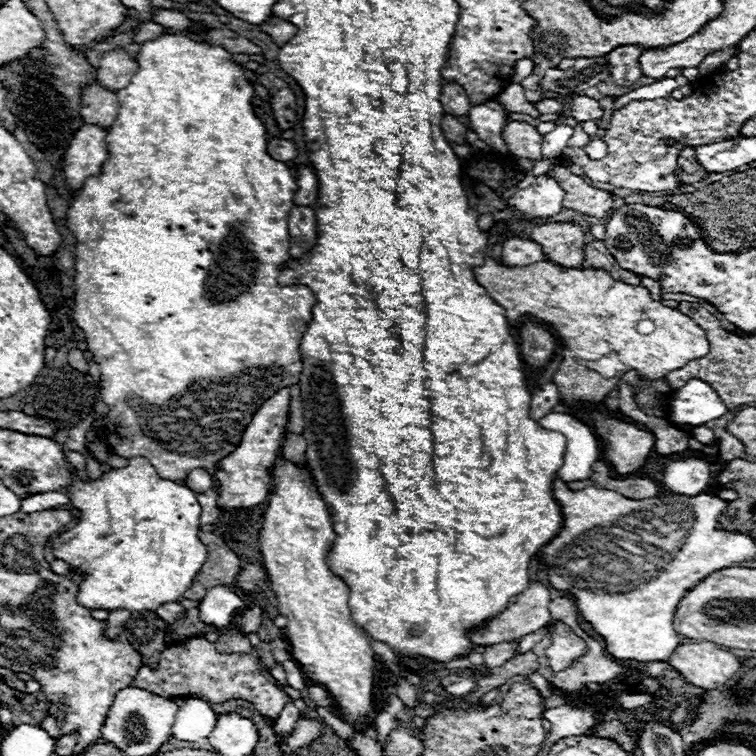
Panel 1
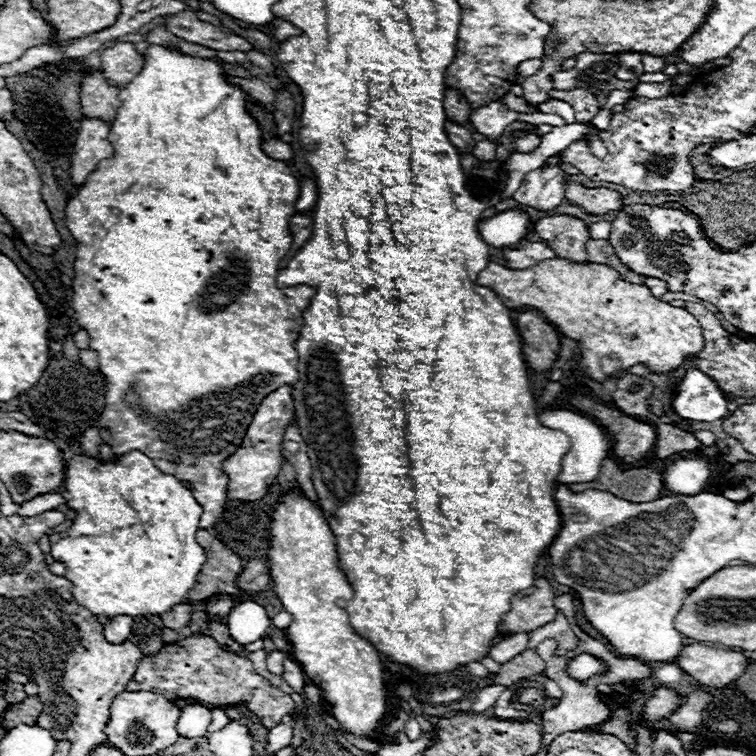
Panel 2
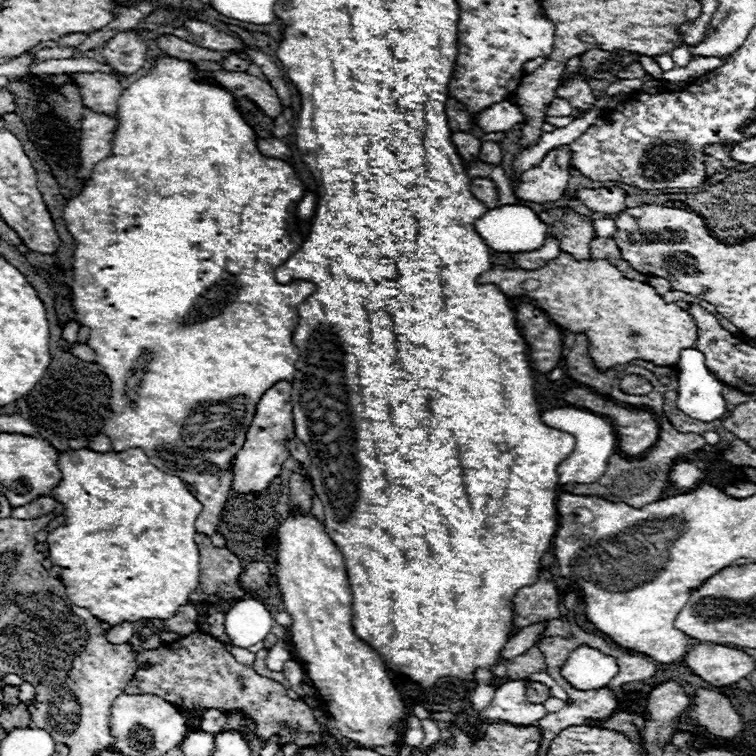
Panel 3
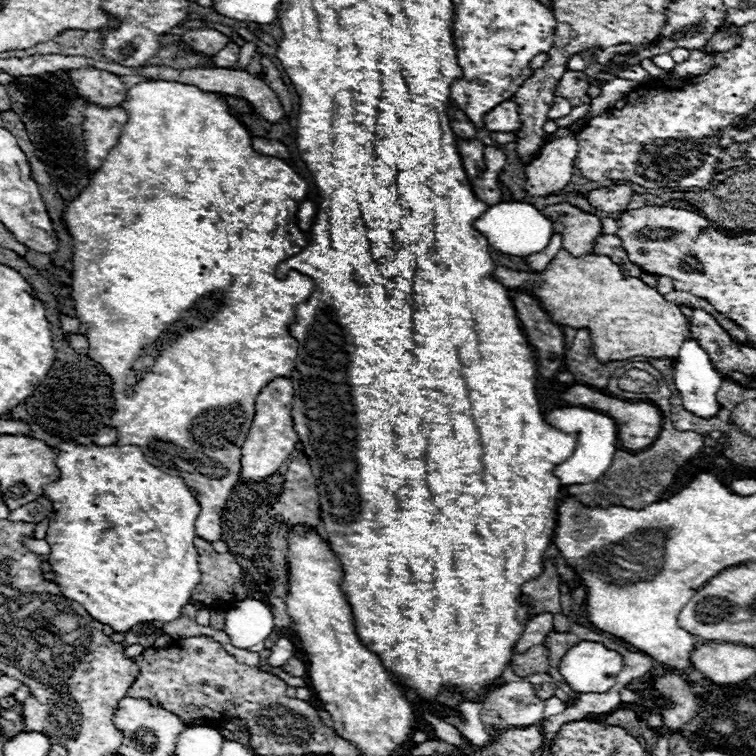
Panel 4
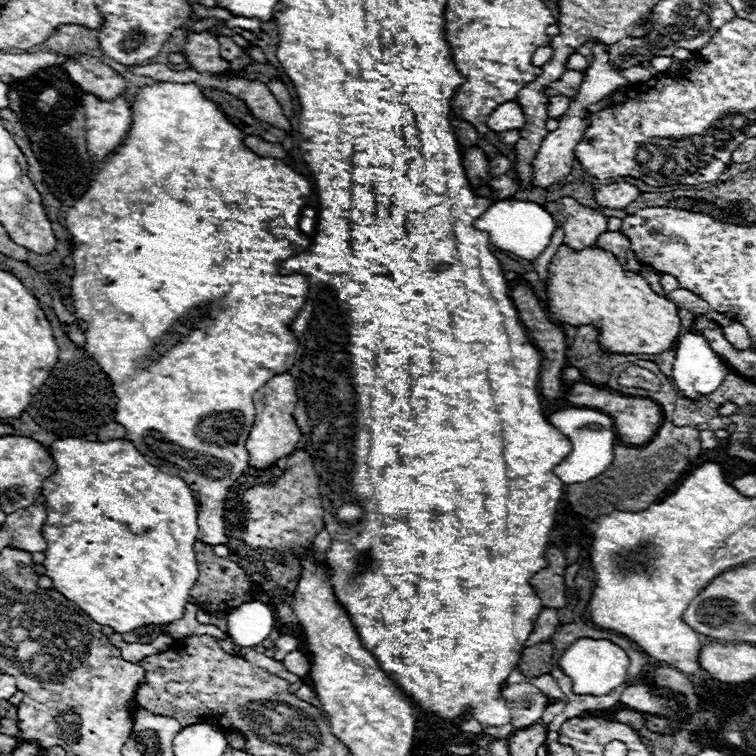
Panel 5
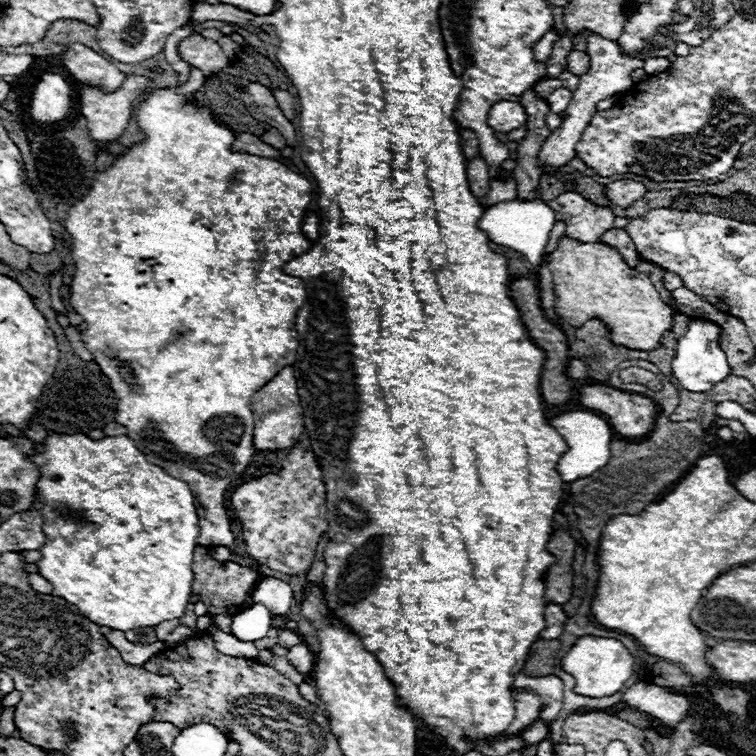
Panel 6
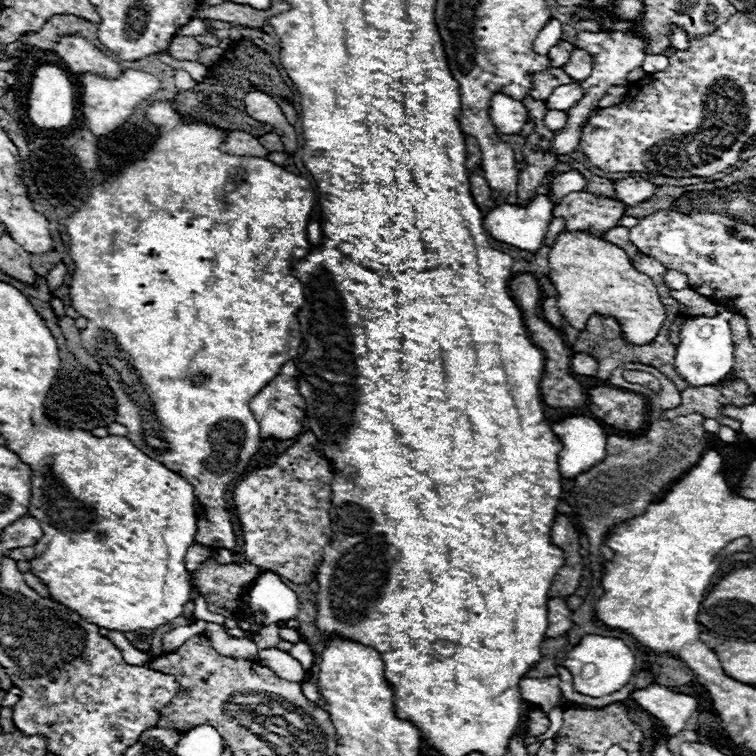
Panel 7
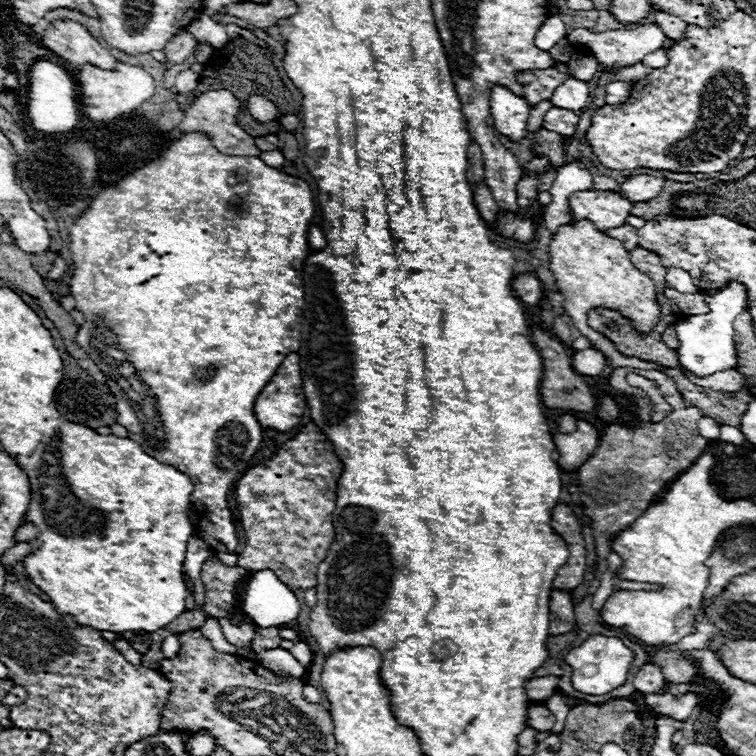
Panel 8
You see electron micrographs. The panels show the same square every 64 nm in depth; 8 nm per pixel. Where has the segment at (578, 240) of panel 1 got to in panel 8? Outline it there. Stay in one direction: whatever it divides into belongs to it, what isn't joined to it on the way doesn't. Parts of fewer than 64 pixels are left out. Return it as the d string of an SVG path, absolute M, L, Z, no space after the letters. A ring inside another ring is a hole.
M584 190L572 194L570 206L574 210L574 222L588 218L594 222L596 228L608 230L612 226L622 226L626 222L634 202L630 202L618 192Z

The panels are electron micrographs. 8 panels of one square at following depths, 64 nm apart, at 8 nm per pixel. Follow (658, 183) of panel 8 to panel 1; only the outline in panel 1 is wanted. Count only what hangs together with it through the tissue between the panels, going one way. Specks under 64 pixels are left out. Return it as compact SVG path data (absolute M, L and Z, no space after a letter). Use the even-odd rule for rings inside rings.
M556 166L550 170L550 174L556 176L558 184L564 188L564 208L572 208L576 212L606 218L610 210L614 210L614 196L606 190L598 190L594 186L588 186L580 176L574 176L570 170Z

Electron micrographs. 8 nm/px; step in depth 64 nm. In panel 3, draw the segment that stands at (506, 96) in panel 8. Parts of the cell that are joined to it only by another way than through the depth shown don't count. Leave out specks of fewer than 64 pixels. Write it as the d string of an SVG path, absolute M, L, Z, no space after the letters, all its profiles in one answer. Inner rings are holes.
M508 100L494 104L492 108L480 112L480 116L476 116L476 124L484 132L506 132L506 130L514 128L516 124L522 124L522 120L524 120L524 116L522 116L520 108Z

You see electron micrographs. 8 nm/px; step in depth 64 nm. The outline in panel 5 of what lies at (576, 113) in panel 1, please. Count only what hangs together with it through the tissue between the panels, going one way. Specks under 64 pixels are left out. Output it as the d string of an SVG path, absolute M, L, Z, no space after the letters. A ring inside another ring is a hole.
M566 70L564 76L560 80L556 80L556 82L552 82L544 92L546 92L546 96L554 96L556 92L560 92L560 94L566 94L566 96L574 98L576 92L578 92L578 86L582 82L582 76L584 76L582 72Z

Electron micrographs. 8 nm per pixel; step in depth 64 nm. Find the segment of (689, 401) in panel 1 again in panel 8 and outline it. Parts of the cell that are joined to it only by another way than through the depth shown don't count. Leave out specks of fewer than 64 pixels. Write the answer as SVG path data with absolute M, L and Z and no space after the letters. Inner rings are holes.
M730 282L728 286L716 292L706 292L704 300L710 306L708 314L684 316L684 320L676 324L676 336L680 340L680 348L676 350L678 362L680 366L692 370L696 376L708 376L708 374L736 368L738 356L736 356L736 346L734 346L732 322L738 314L748 310L748 292L738 282Z

